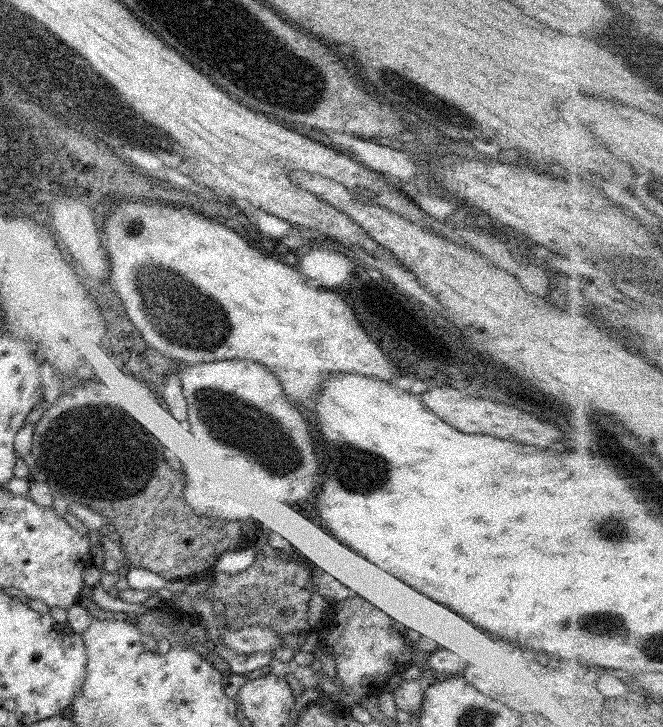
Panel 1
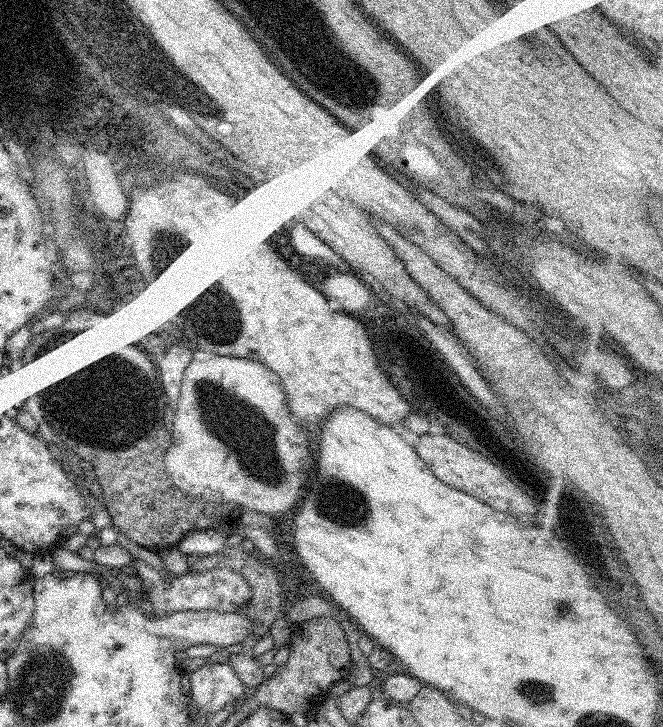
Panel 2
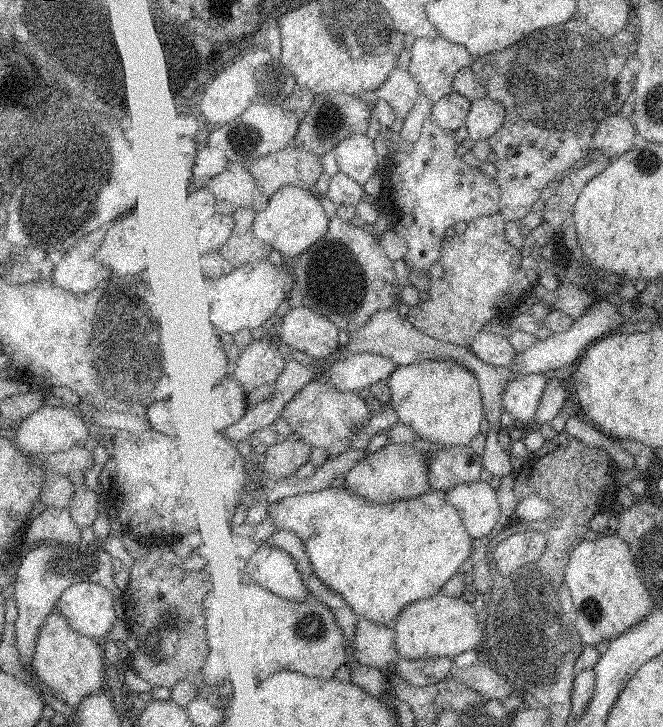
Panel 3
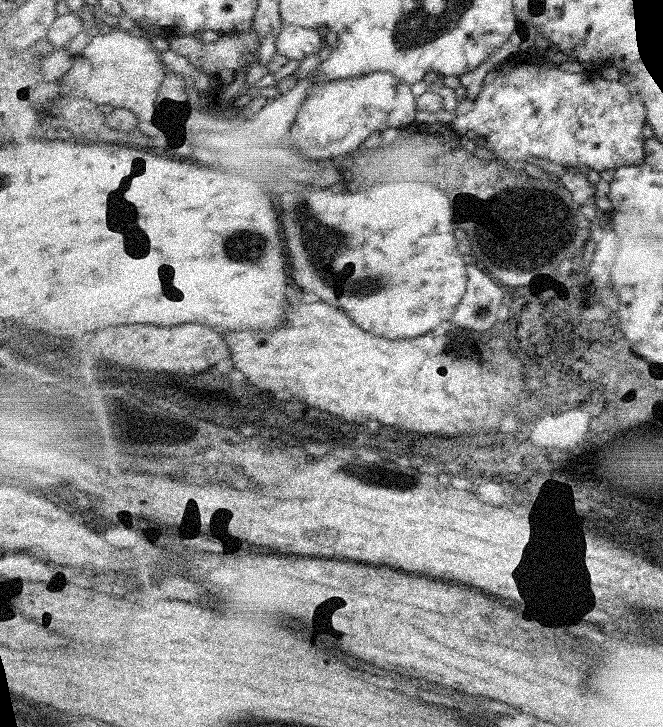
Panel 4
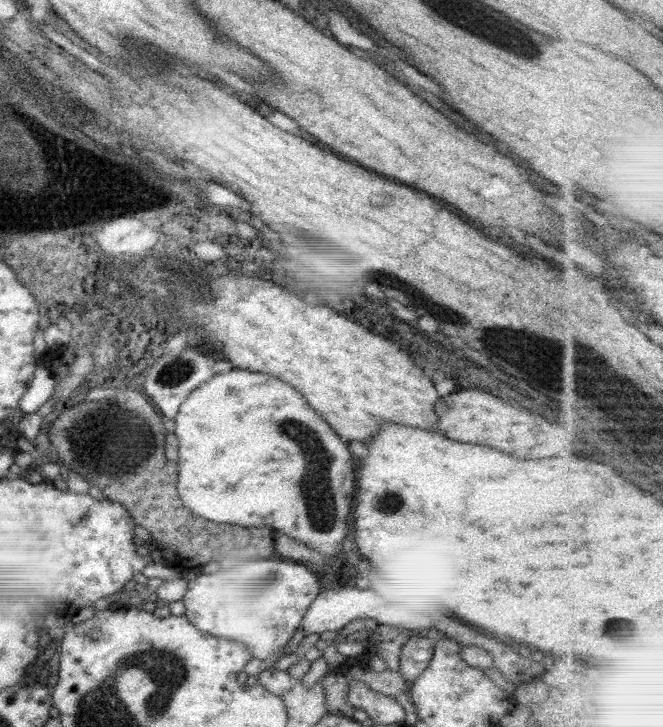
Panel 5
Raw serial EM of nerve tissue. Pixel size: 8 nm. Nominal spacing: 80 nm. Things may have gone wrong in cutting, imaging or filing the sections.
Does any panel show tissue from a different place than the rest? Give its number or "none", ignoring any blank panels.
3

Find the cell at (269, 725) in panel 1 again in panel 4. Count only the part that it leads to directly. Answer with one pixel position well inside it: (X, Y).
(295, 42)

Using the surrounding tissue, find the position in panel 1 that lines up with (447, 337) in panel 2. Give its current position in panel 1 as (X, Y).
(428, 292)

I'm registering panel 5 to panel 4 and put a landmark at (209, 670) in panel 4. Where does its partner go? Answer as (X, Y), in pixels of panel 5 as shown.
(531, 101)

